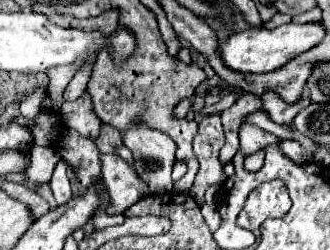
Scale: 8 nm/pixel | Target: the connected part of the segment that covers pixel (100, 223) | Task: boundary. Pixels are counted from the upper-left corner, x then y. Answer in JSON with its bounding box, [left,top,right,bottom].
[92,209,125,230]

